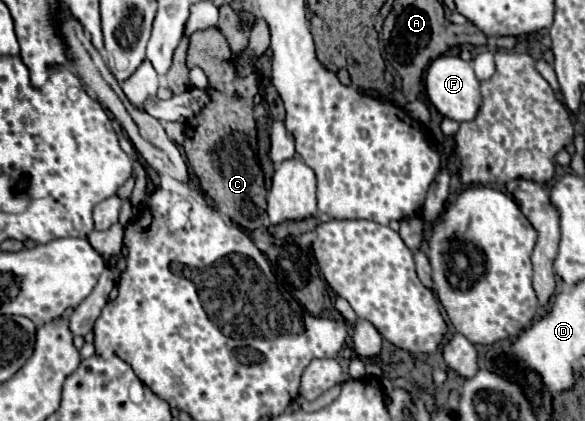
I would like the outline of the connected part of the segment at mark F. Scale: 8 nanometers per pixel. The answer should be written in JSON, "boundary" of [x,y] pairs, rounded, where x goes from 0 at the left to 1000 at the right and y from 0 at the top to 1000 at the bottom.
{"boundary":[[[752,133],[745,138],[732,166],[728,166],[728,223],[735,242],[745,252],[745,261],[779,290],[803,290],[814,280],[814,266],[824,247],[821,223],[821,195],[800,147],[793,147],[786,133]]]}

